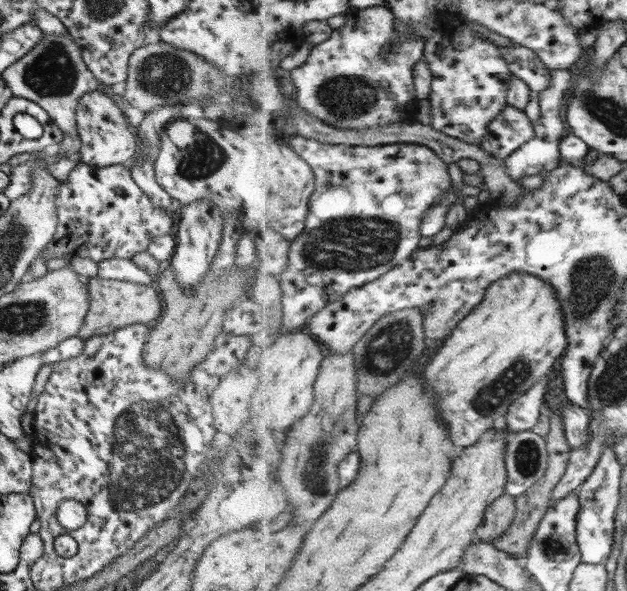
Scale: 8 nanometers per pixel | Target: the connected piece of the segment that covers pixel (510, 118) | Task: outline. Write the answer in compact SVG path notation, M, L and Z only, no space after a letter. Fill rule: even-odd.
M508 106L490 123L490 130L479 145L492 157L506 159L535 136L535 127L528 114Z

